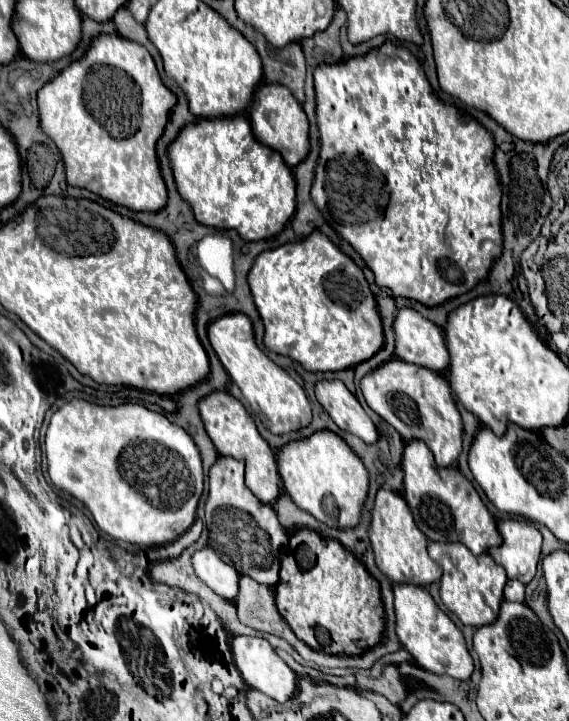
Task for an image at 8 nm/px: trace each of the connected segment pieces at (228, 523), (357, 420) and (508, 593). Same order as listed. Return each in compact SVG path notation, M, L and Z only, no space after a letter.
M219 457L209 471L209 497L205 503L205 523L209 529L209 547L241 575L249 575L263 585L275 585L279 581L279 551L287 547L287 531L277 521L277 513L271 505L261 503L243 481L243 463L233 457Z
M339 379L319 381L315 385L315 397L339 429L357 435L365 443L377 441L379 435L373 421L367 417L355 395Z
M509 579L507 585L505 585L505 599L507 599L507 601L523 603L523 599L525 599L525 585L523 585L521 581Z

